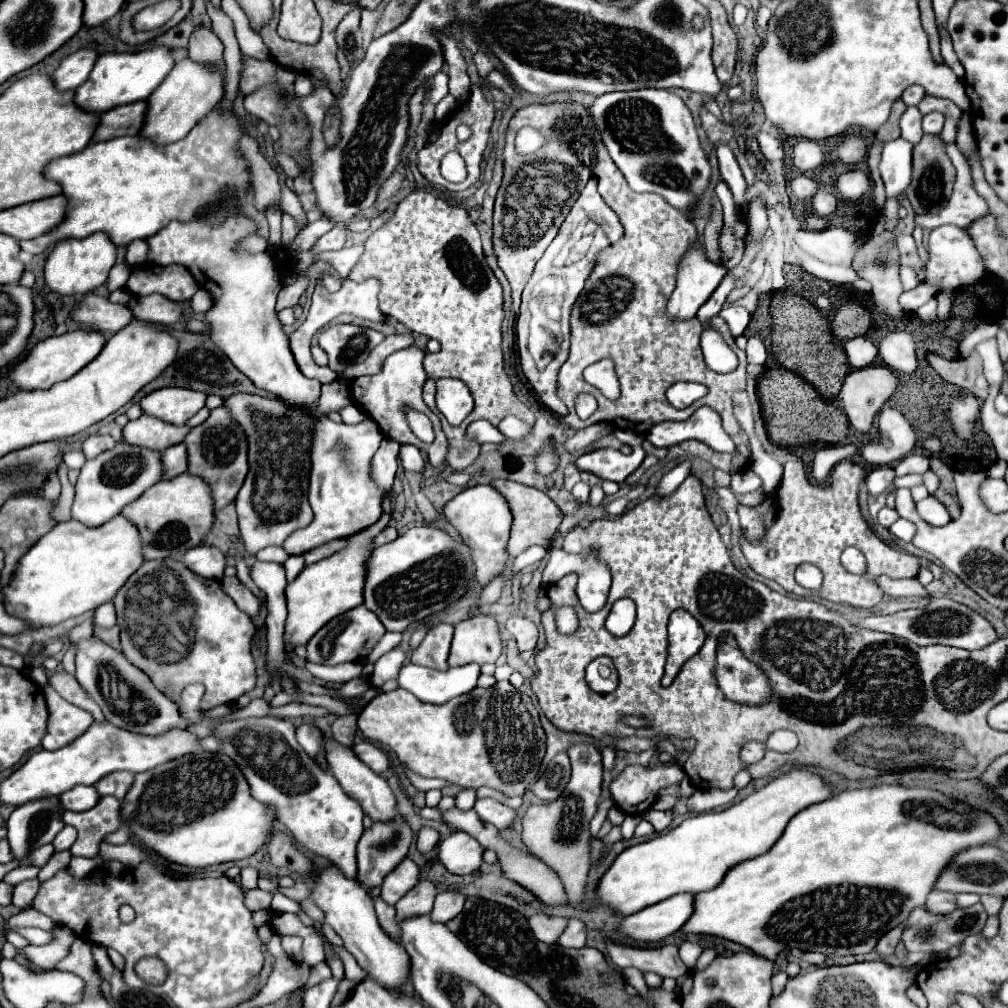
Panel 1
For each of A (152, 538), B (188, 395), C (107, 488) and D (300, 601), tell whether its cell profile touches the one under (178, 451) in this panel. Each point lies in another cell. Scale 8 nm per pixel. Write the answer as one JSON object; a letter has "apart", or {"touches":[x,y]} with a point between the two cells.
{"A":{"touches":[176,475]},"B":"apart","C":{"touches":[163,464]},"D":"apart"}

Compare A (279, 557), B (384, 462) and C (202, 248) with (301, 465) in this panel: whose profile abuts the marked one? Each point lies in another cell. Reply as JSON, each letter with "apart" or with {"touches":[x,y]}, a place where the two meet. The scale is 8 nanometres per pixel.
{"A":{"touches":[266,547]},"B":"apart","C":{"touches":[289,404]}}

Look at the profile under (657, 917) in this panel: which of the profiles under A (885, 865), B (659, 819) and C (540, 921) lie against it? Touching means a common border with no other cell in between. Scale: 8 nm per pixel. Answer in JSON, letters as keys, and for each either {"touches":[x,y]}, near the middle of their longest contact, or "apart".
{"A":{"touches":[691,914]},"B":"apart","C":"apart"}

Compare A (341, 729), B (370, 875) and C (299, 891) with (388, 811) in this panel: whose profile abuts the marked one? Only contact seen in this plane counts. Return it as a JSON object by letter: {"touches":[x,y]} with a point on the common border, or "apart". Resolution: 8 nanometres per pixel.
{"A":{"touches":[341,743]},"B":{"touches":[386,821]},"C":"apart"}

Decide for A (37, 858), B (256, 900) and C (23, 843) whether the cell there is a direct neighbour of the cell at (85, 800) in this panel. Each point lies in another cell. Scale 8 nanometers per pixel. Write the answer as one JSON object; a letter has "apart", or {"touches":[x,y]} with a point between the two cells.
{"A":"apart","B":"apart","C":{"touches":[61,804]}}

